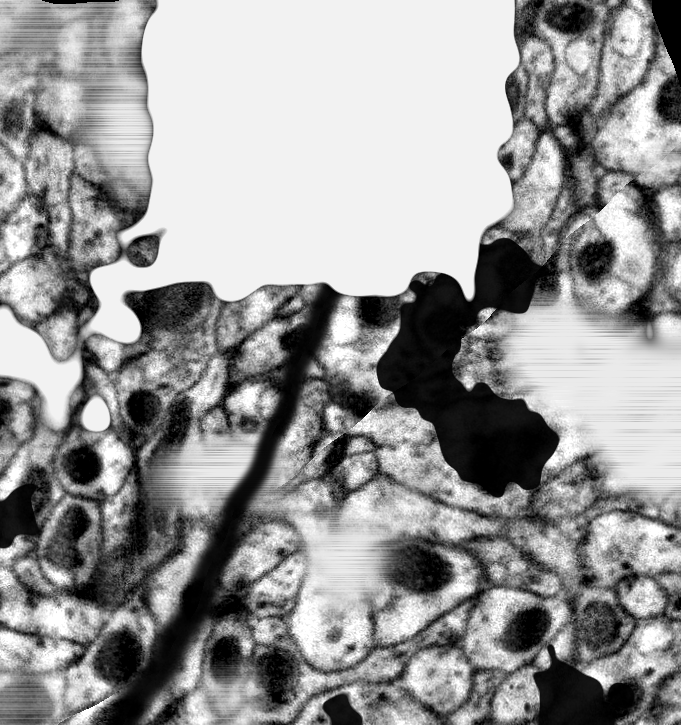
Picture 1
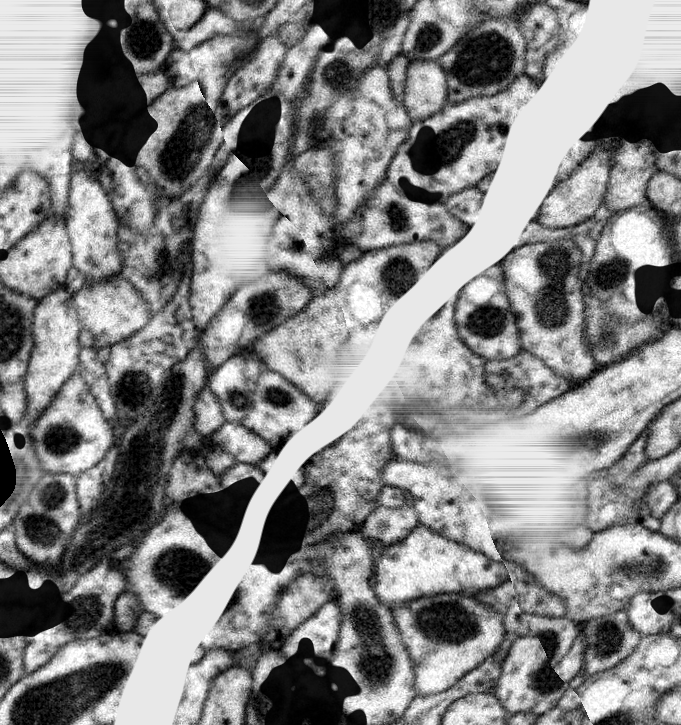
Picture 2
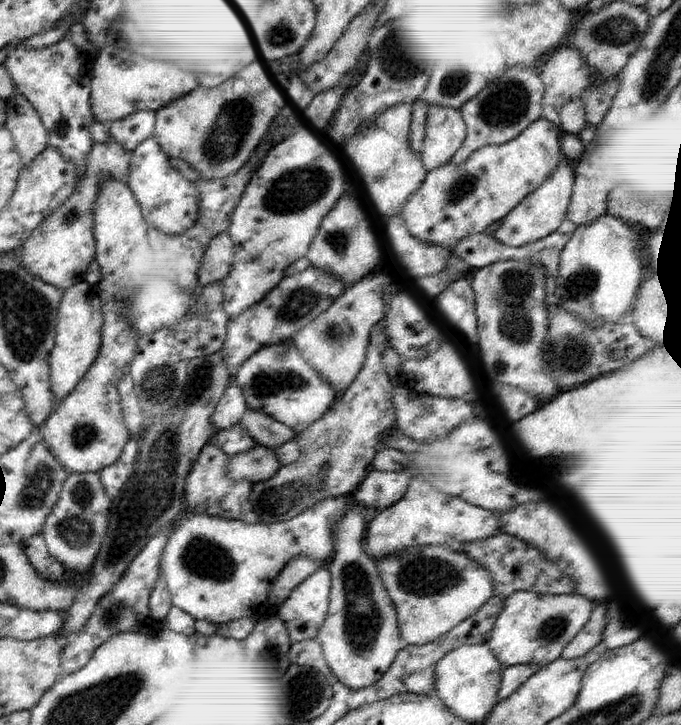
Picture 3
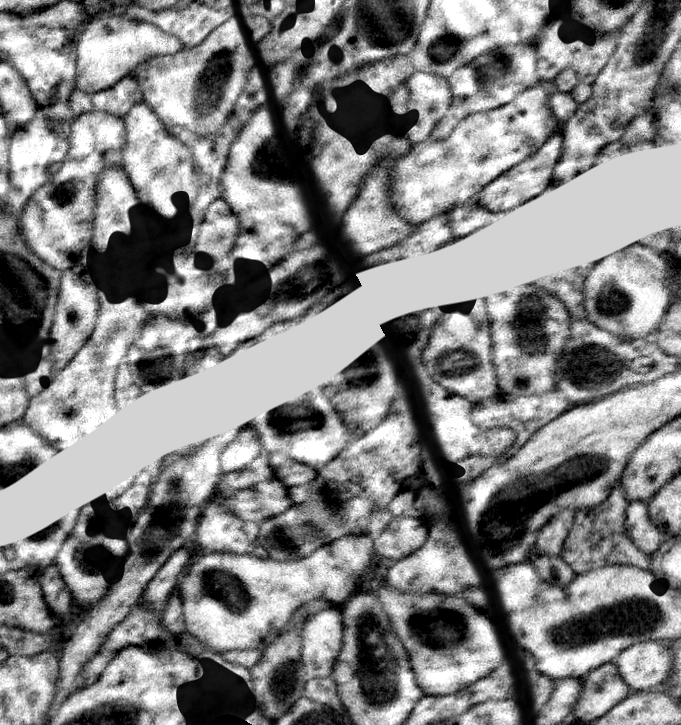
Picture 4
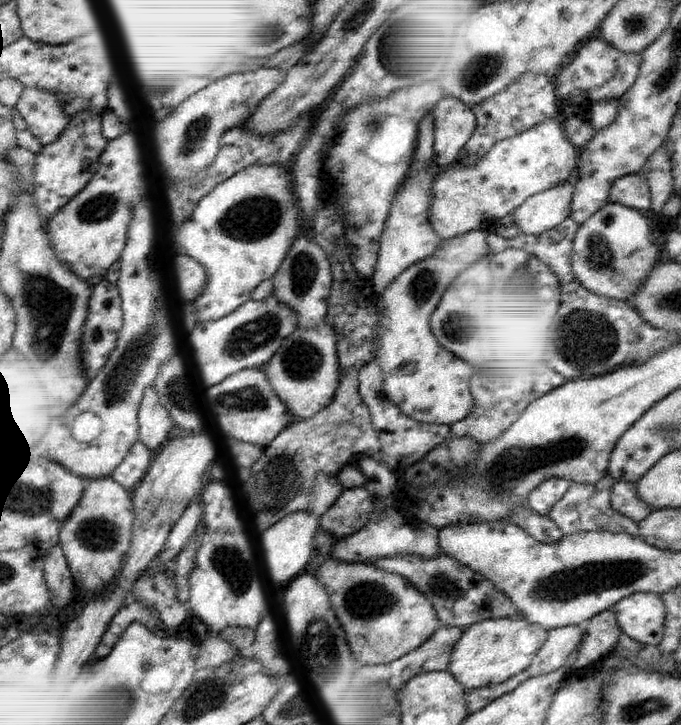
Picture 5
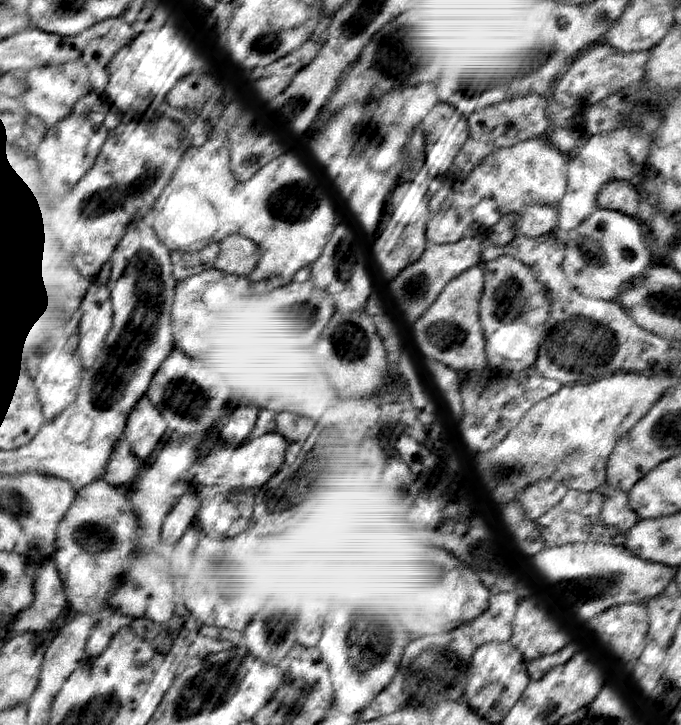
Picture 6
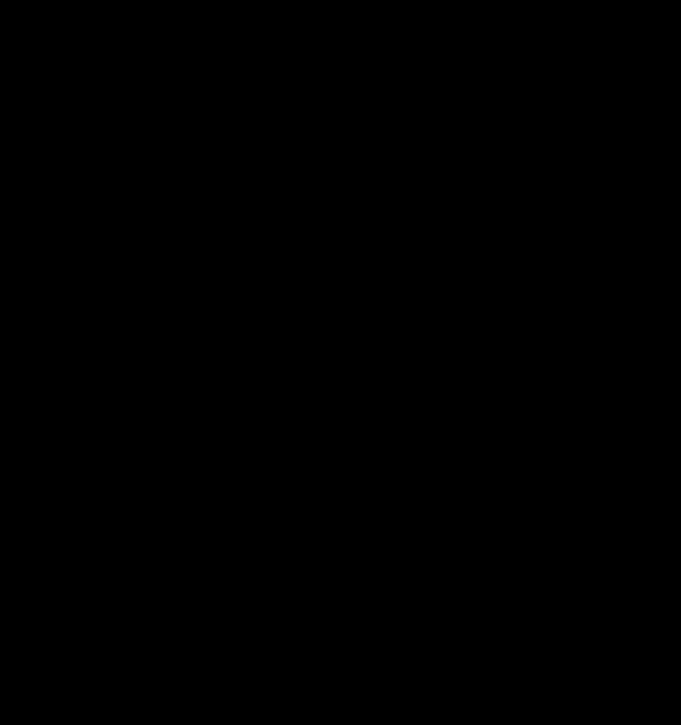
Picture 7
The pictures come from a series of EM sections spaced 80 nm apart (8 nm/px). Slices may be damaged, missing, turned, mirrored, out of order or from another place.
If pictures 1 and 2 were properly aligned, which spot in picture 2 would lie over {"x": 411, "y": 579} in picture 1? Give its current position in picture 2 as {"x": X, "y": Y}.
{"x": 449, "y": 632}

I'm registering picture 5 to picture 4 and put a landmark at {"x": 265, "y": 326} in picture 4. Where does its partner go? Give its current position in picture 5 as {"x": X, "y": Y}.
{"x": 226, "y": 370}

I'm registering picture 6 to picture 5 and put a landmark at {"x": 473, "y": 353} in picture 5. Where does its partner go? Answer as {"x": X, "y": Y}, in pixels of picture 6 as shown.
{"x": 465, "y": 361}

